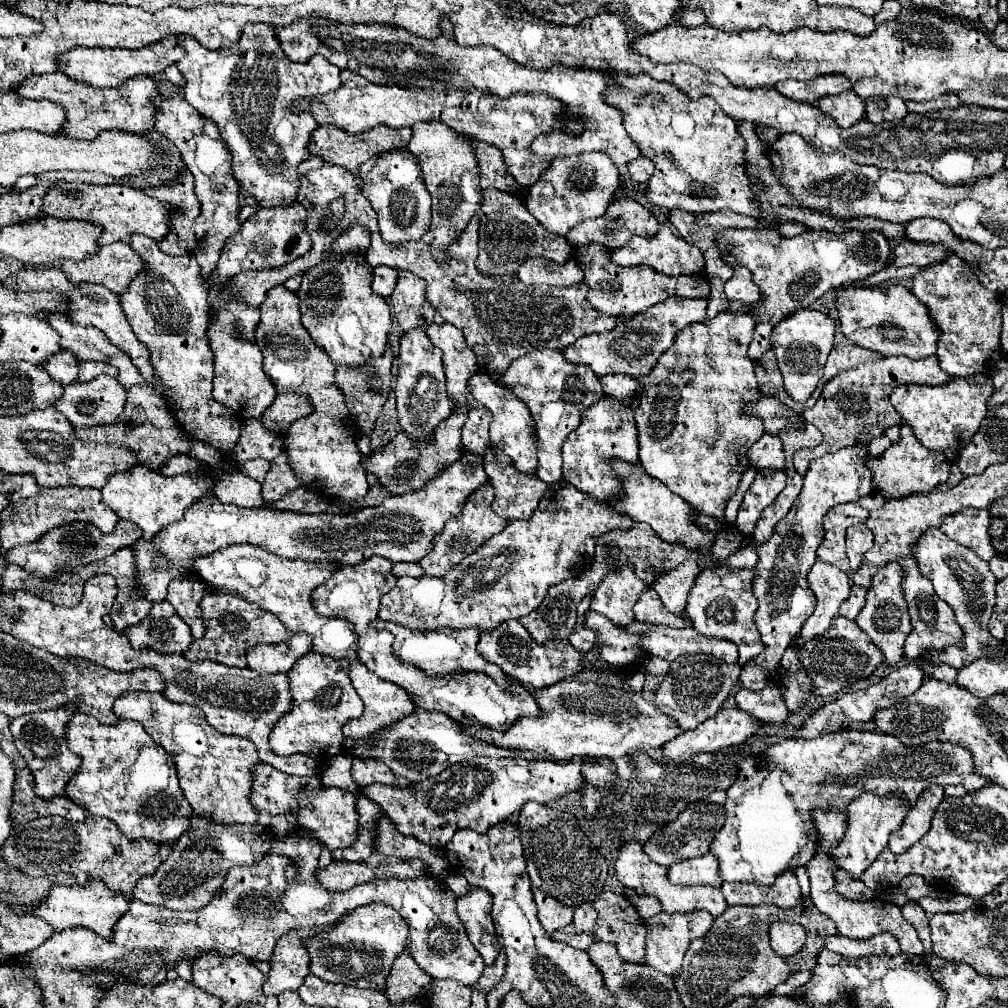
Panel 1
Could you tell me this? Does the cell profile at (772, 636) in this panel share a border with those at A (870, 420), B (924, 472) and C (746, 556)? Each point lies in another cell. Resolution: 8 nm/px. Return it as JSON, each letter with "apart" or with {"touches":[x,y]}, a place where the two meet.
{"A":{"touches":[832,452]},"B":{"touches":[871,472]},"C":{"touches":[756,551]}}

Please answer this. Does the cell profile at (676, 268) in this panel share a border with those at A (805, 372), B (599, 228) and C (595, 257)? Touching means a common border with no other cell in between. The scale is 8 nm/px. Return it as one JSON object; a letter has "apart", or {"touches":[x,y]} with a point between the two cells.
{"A":"apart","B":{"touches":[637,235]},"C":{"touches":[648,264]}}

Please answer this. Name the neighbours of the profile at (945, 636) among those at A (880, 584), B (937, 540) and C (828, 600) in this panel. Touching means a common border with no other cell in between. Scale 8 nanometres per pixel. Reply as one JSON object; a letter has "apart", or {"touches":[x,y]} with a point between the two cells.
{"A":{"touches":[906,605]},"B":{"touches":[946,603]},"C":"apart"}

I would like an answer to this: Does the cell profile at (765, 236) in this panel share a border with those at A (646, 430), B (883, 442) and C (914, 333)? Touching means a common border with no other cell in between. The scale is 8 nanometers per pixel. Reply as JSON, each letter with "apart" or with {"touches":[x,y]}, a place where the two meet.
{"A":{"touches":[750,314]},"B":"apart","C":{"touches":[844,284]}}

